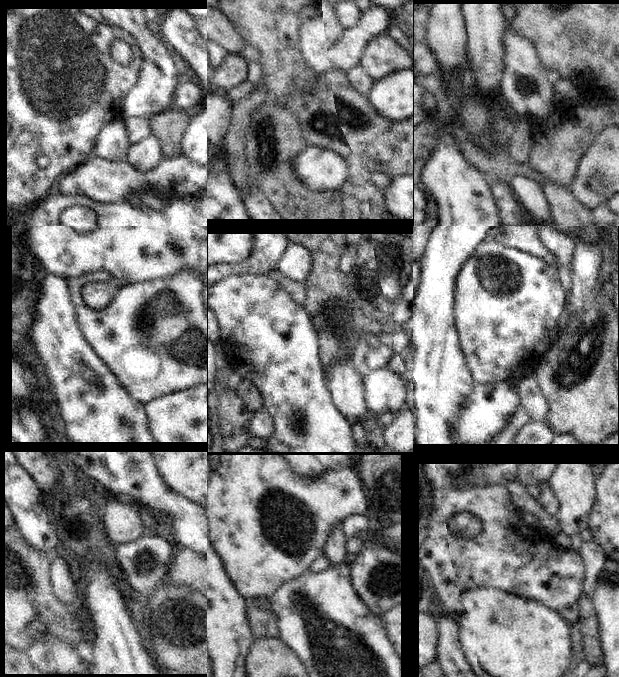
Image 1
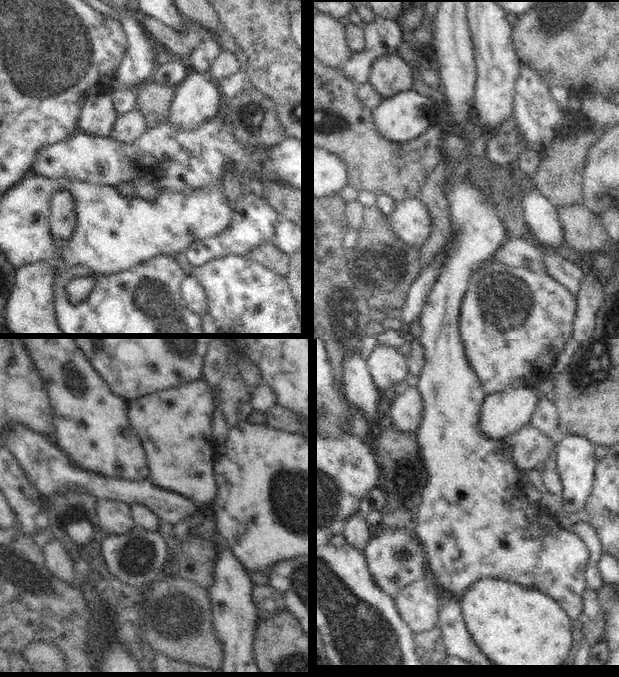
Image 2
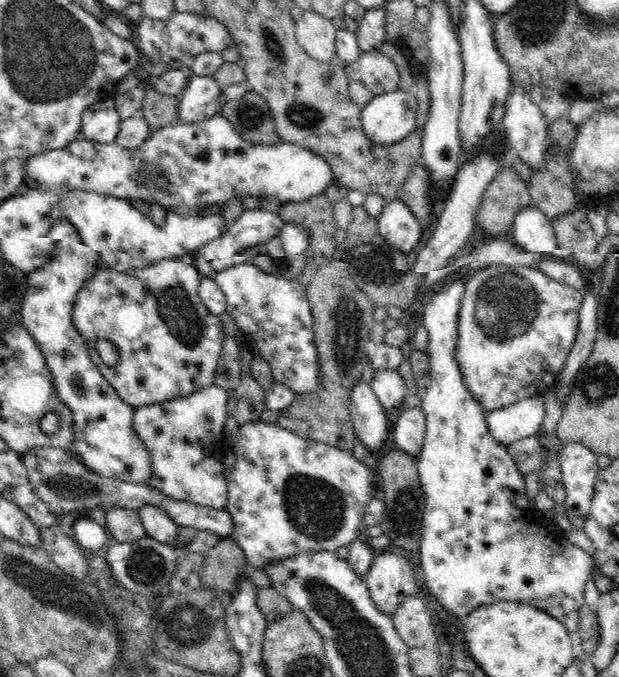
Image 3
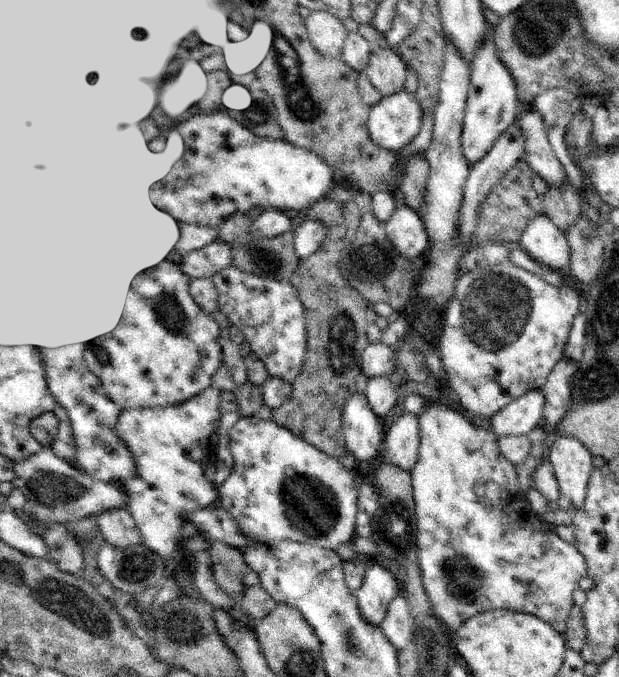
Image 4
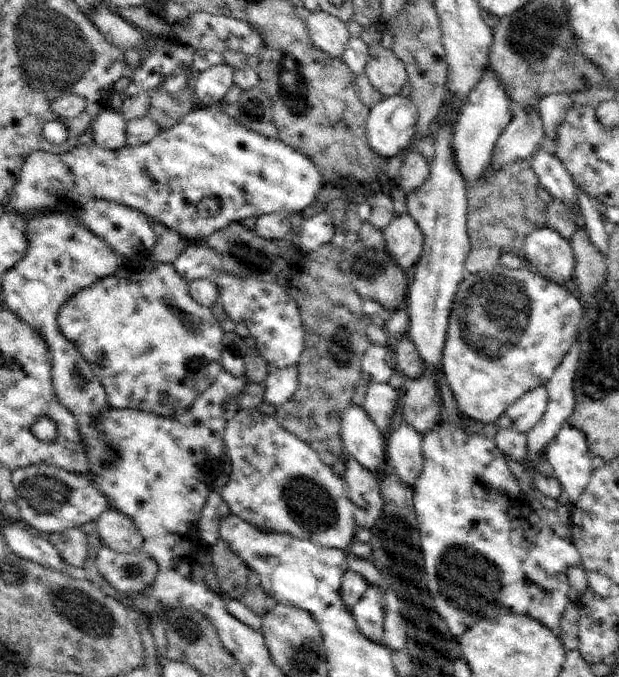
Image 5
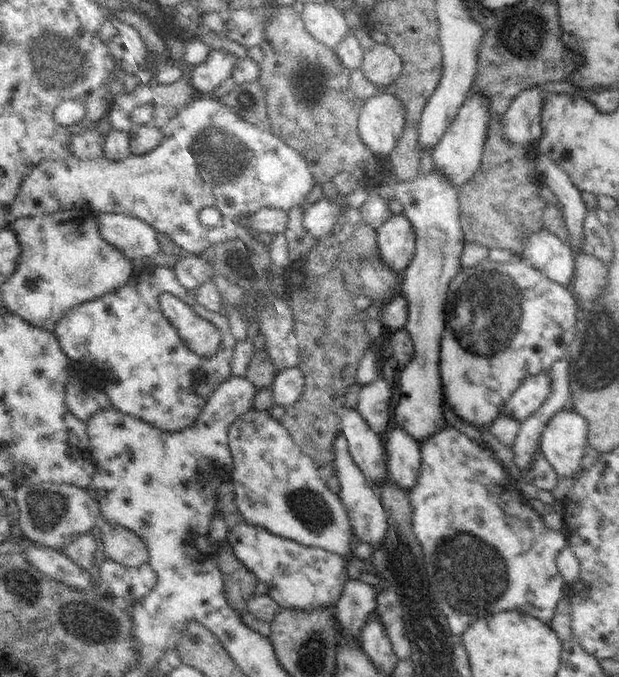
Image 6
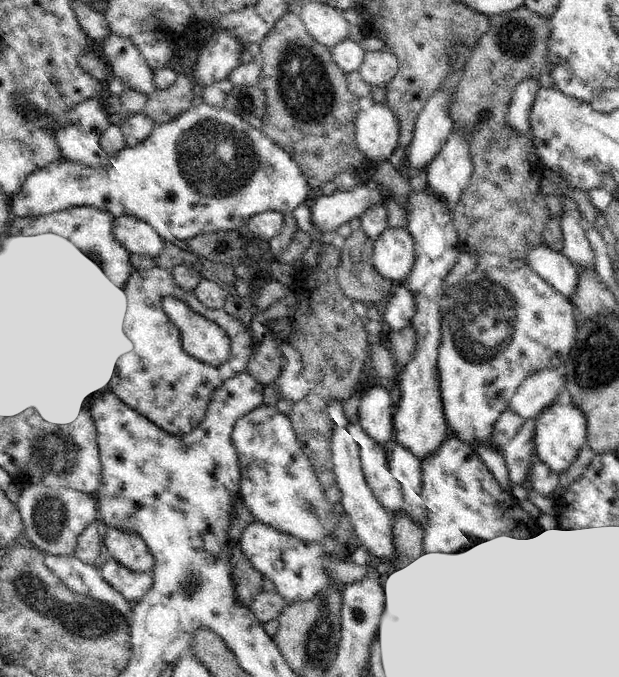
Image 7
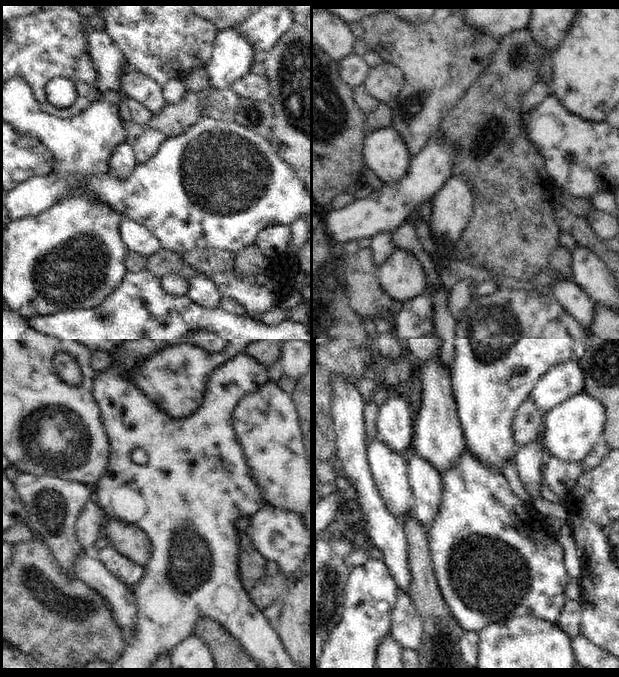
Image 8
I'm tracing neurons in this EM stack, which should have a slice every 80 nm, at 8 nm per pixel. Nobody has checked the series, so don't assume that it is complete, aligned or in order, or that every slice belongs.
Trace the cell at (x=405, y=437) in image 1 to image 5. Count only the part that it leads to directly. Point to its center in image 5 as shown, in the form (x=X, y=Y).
(x=404, y=453)

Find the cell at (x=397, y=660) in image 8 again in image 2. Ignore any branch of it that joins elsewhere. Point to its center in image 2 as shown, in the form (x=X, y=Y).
(x=395, y=559)

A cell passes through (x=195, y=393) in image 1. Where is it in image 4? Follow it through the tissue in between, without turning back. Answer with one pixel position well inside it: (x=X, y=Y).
(x=175, y=449)

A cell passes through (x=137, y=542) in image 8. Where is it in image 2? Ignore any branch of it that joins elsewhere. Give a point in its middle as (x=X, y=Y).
(x=116, y=518)

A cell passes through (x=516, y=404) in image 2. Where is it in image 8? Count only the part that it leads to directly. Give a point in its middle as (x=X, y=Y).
(x=564, y=382)

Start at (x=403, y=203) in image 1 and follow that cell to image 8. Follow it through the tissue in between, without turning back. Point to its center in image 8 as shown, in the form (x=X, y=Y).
(x=403, y=277)

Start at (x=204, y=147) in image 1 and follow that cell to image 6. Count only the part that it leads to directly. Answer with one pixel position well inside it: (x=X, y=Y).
(x=208, y=76)

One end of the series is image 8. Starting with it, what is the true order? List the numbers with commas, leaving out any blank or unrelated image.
8, 7, 6, 5, 4, 3, 2, 1

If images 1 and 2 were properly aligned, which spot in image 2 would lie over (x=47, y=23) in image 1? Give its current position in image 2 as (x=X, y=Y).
(x=30, y=0)

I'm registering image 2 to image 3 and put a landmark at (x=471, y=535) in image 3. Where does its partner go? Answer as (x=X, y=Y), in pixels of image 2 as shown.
(x=471, y=523)

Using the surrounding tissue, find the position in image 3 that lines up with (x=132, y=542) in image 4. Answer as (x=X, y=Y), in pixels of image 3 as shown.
(x=139, y=542)

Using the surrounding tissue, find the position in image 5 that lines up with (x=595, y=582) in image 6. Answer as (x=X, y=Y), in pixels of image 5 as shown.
(x=599, y=590)

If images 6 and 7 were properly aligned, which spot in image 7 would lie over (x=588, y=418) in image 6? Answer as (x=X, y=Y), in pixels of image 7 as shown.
(x=586, y=420)

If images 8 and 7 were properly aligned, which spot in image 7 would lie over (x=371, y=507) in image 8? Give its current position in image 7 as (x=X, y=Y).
(x=371, y=522)

